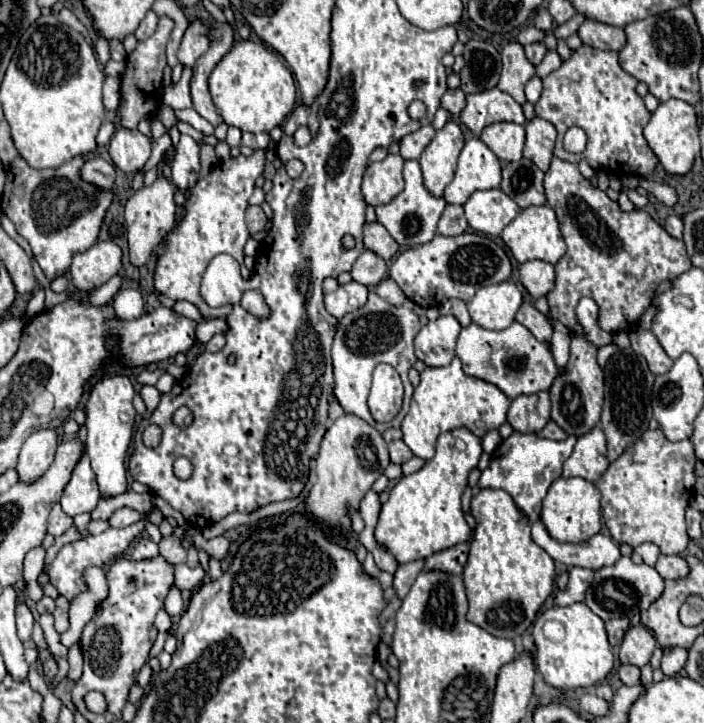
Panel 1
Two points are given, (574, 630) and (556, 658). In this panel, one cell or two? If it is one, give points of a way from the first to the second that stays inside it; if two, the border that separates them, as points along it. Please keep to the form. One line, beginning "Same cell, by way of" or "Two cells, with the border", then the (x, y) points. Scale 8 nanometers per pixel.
Same cell, by way of (567, 654)

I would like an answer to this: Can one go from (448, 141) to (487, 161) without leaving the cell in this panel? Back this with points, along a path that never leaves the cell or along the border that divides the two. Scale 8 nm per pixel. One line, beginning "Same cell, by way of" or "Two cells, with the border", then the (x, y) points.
Two cells, with the border (442, 197), (447, 184), (454, 178), (458, 157), (463, 149), (465, 140)

